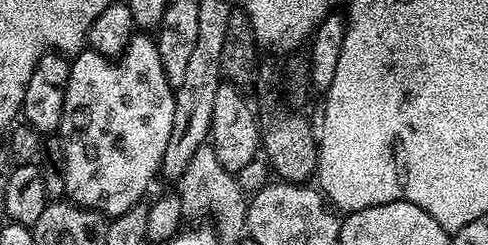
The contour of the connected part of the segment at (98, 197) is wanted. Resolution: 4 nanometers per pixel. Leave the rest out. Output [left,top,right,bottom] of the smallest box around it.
[59,33,175,217]

